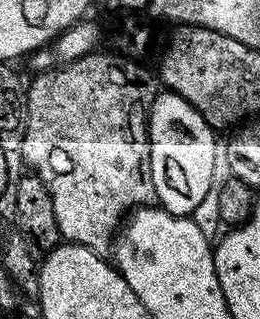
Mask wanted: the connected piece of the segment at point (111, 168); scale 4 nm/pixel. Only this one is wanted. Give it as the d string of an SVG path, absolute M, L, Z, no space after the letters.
M91 53L72 63L41 71L29 87L27 84L20 158L23 166L36 174L48 190L61 236L67 242L104 253L113 246L114 236L126 216L145 206L154 195L146 122L146 112L154 98L154 75L139 67L135 58L98 54Z

